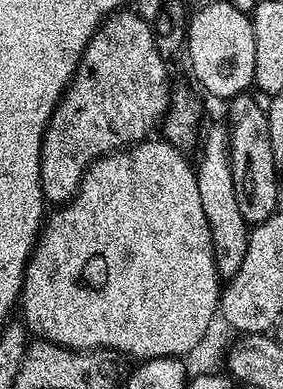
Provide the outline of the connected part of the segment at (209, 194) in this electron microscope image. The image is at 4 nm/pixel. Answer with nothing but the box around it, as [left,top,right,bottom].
[196,122,250,281]

